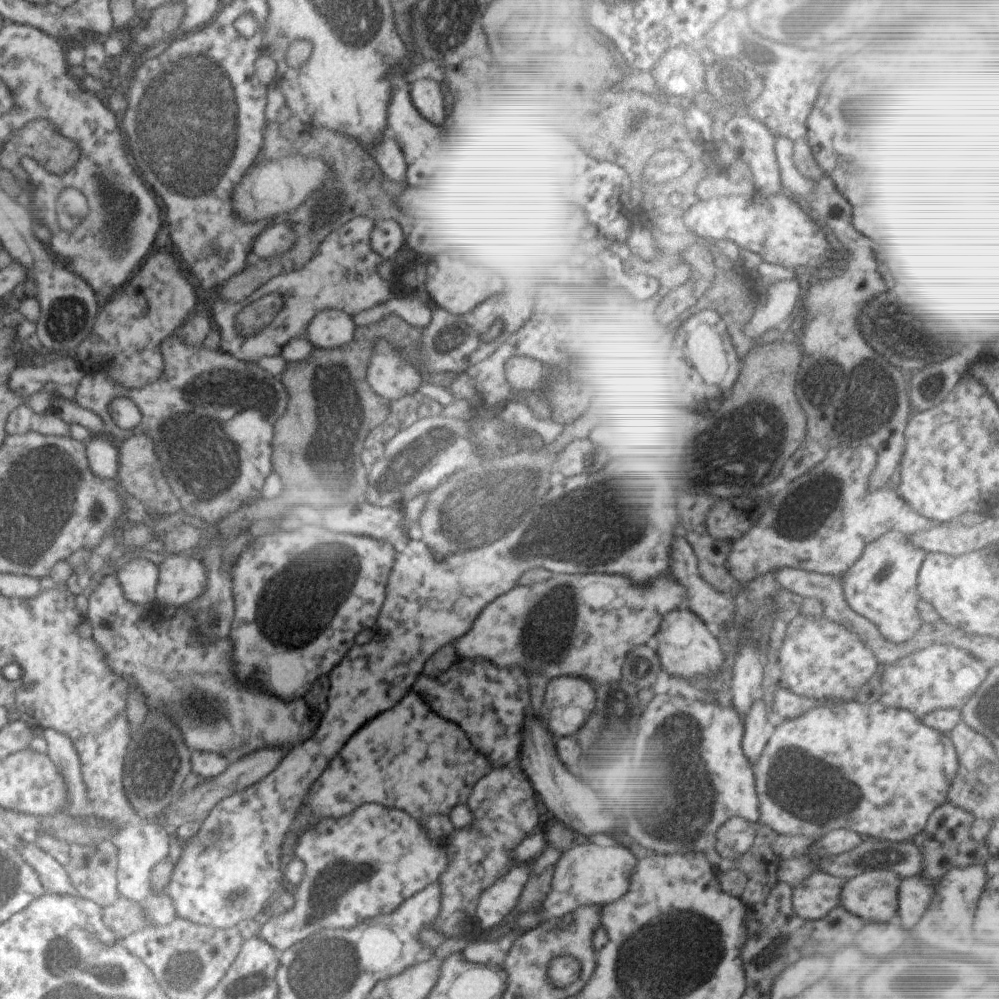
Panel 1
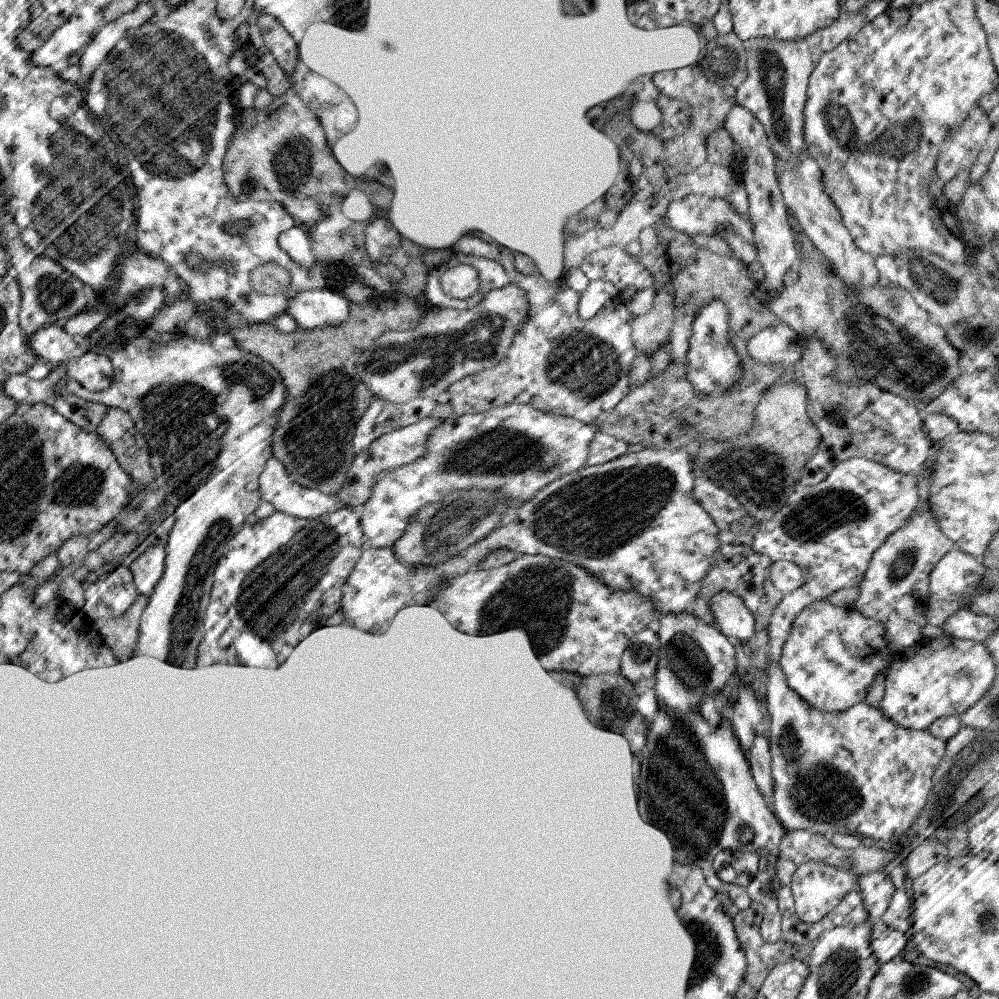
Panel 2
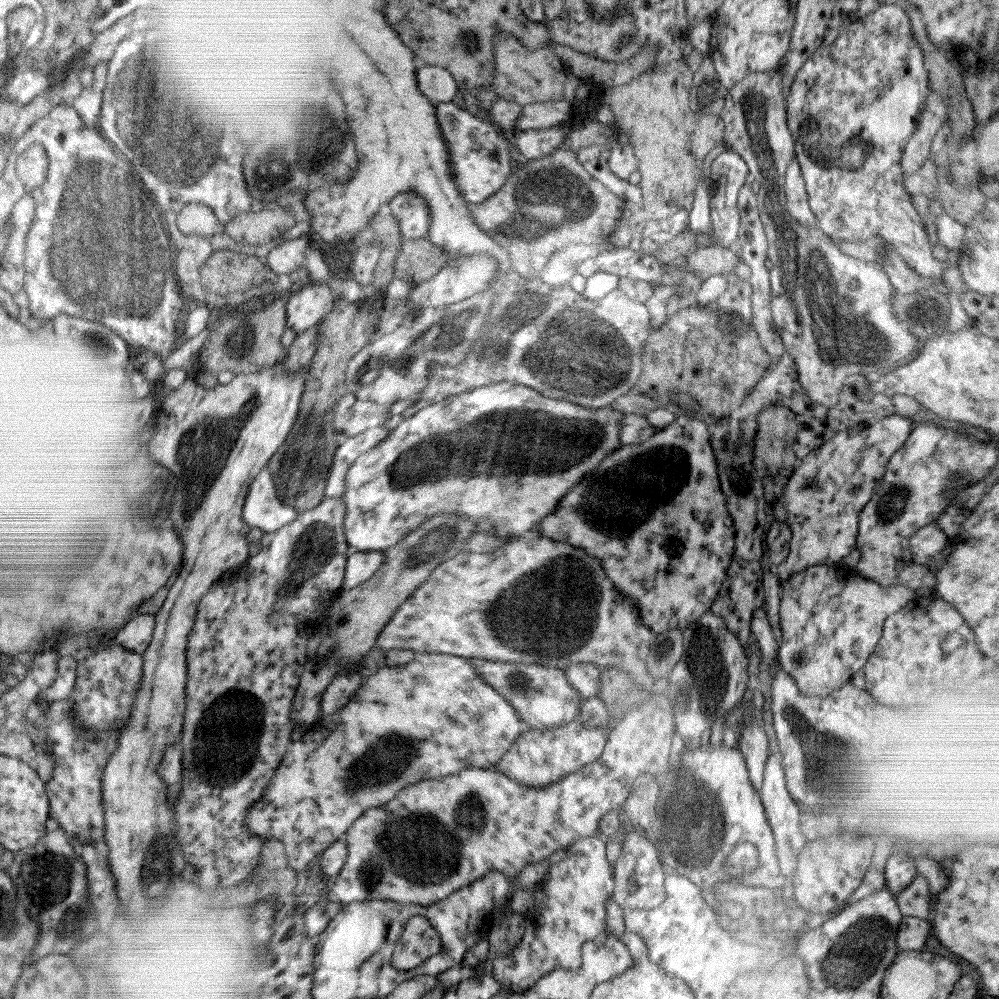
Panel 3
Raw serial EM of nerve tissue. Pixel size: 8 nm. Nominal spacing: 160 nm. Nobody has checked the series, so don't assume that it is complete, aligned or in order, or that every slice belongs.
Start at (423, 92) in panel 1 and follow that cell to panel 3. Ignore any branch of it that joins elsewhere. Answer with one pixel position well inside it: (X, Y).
(437, 84)

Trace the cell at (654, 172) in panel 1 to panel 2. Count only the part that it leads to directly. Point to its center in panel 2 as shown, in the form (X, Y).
(680, 74)

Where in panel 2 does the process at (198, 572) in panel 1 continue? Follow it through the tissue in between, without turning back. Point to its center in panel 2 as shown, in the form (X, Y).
(147, 569)

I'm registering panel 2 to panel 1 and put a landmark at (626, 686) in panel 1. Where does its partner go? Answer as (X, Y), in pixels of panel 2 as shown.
(626, 666)

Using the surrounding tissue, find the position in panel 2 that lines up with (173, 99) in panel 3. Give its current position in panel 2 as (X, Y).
(158, 89)

